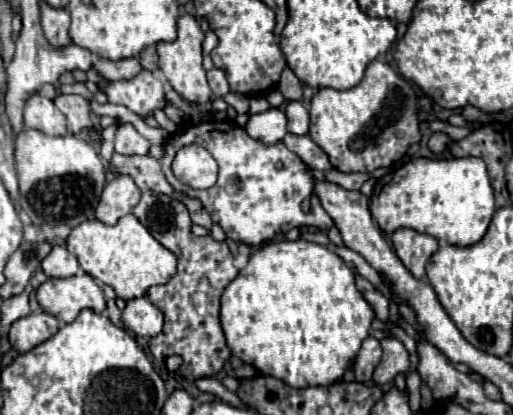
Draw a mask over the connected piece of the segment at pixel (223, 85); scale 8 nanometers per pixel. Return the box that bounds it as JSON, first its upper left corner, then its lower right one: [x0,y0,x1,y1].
[208,69,230,97]

